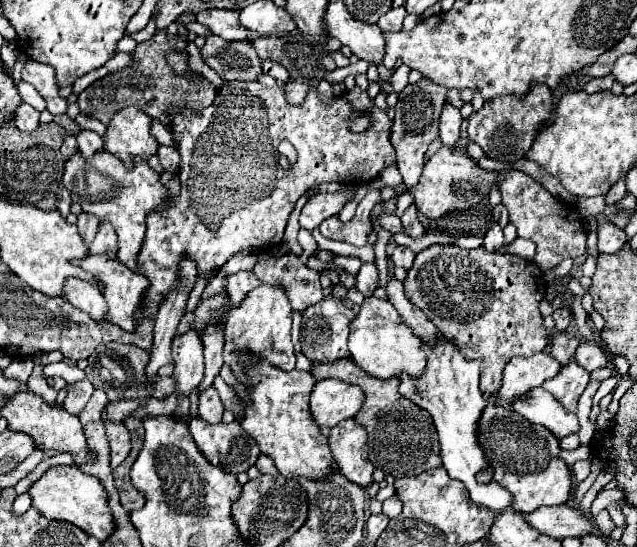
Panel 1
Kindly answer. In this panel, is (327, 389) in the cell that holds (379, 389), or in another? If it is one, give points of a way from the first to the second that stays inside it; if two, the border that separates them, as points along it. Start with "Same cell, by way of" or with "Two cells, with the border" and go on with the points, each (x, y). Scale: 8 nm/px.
Two cells, with the border (318, 381), (325, 378), (334, 378), (364, 389), (365, 401), (361, 411), (355, 417)

